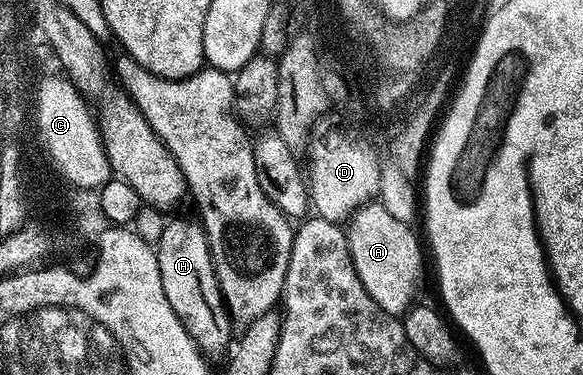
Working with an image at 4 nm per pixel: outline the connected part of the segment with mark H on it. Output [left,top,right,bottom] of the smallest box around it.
[156,217,230,350]

